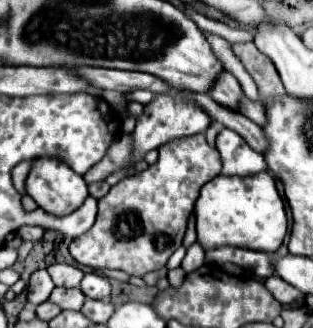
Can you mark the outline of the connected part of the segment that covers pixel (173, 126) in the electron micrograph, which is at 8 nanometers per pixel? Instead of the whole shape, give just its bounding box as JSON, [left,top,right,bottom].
[133,97,211,161]

